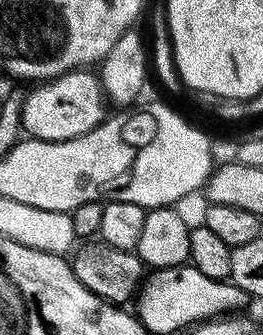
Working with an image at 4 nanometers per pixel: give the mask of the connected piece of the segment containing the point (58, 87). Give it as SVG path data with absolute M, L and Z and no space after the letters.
M91 70L67 71L57 79L50 79L33 87L36 88L25 94L22 109L24 131L31 138L41 139L47 143L77 139L93 131L105 118L104 89L99 78Z

